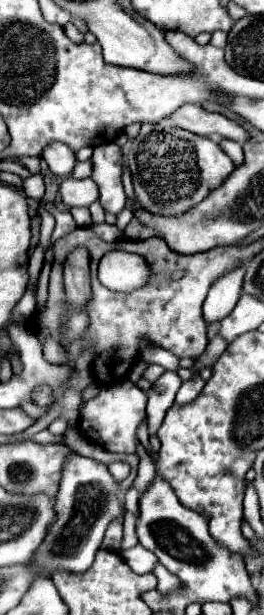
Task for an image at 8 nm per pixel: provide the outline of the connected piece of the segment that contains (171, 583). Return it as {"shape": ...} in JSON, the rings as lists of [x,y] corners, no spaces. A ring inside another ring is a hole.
{"shape":[[[157,565],[153,573],[159,579],[159,585],[157,585],[159,593],[173,593],[181,589],[181,581],[177,581],[177,577],[173,577],[173,573],[169,573],[163,565]]]}

